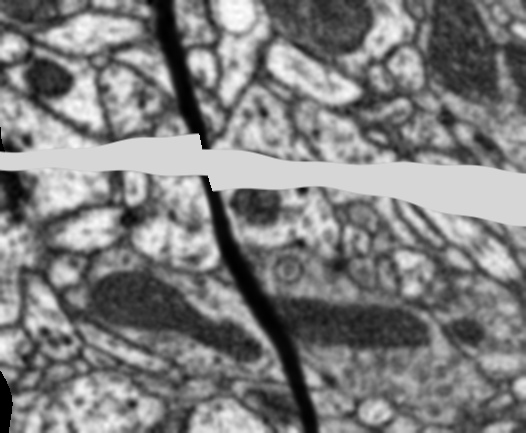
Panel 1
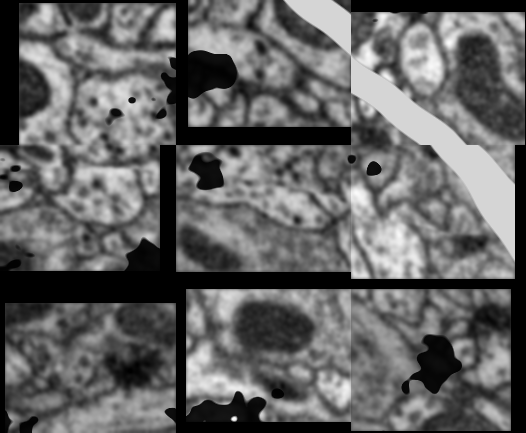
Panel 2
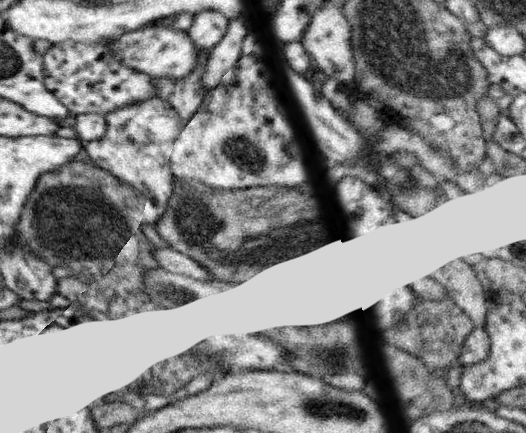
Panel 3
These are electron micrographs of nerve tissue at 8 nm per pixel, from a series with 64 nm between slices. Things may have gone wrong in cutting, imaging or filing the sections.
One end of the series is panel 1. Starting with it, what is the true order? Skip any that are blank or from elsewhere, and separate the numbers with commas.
1, 3, 2

